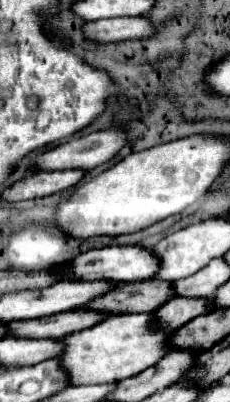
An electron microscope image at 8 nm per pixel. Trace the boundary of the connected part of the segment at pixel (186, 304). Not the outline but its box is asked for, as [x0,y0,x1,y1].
[155,297,211,331]

